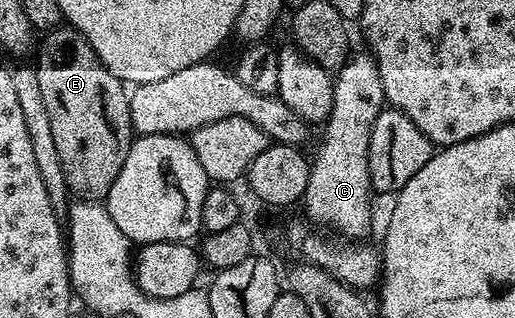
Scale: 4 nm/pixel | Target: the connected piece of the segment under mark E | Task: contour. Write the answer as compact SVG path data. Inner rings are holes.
M61 26L52 29L43 37L40 53L36 56L34 67L38 74L38 87L42 89L42 102L46 102L46 115L50 117L50 130L54 134L54 142L58 149L58 158L62 158L62 174L66 174L66 186L76 200L100 202L105 199L114 186L114 178L118 178L118 170L122 170L122 162L126 162L126 154L130 154L130 146L134 139L130 122L130 92L124 81L119 80L94 54L94 46L86 42L86 38L78 29Z

